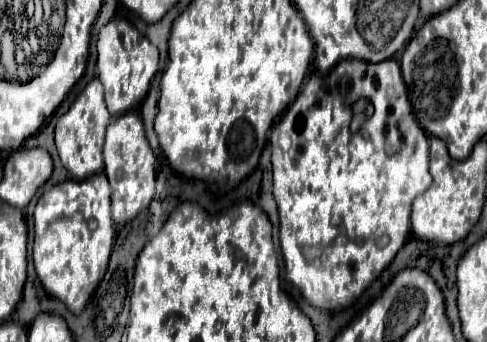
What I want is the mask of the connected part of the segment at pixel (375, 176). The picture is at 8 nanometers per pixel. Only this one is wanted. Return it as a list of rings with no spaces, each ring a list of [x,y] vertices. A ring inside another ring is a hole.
[[[352,59],[344,69],[344,79],[338,77],[336,67],[328,75],[312,73],[294,103],[274,123],[270,147],[274,171],[272,191],[280,211],[280,247],[286,277],[314,307],[326,311],[348,307],[396,257],[410,231],[412,201],[432,183],[428,173],[428,137],[410,111],[398,61],[386,59],[384,63],[366,63]],[[342,91],[346,91],[344,97],[340,97]],[[358,97],[370,99],[374,113],[366,117],[364,127],[360,129],[362,133],[352,135],[350,103]],[[284,135],[290,139],[290,149],[280,147]],[[310,249],[316,251],[316,255],[306,255]]]

